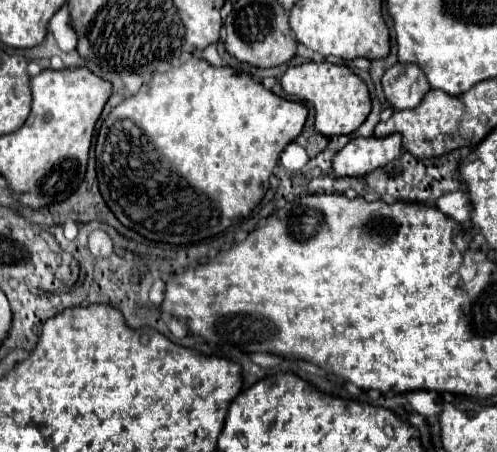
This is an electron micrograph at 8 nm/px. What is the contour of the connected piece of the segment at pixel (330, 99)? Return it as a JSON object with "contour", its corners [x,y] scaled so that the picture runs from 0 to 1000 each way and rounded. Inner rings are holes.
{"contour":[[[618,137],[606,146],[590,146],[569,164],[565,190],[577,208],[630,230],[634,288],[650,301],[706,296],[734,270],[738,252],[746,248],[746,217],[734,181],[726,181],[698,146],[686,146],[686,142]]]}

